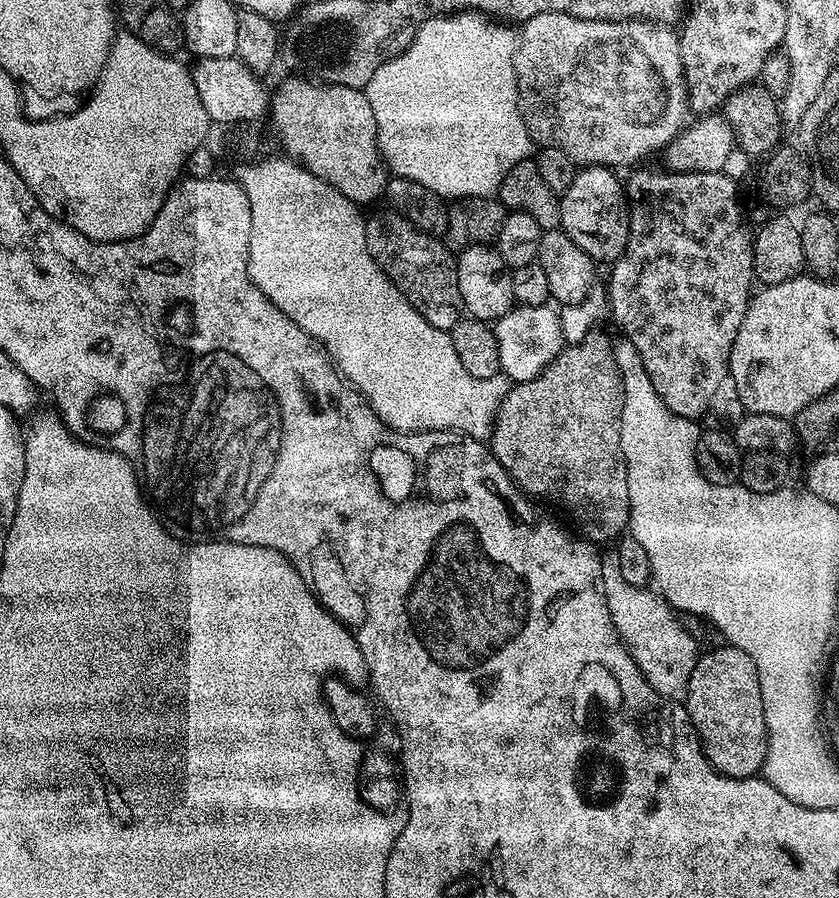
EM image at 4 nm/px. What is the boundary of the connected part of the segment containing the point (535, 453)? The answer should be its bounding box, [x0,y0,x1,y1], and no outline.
[490,338,630,545]

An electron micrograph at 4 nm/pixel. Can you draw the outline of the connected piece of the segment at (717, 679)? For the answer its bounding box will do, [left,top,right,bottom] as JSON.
[686,646,768,780]

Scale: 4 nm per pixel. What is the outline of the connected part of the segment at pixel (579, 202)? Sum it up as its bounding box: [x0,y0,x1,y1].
[560,166,630,262]

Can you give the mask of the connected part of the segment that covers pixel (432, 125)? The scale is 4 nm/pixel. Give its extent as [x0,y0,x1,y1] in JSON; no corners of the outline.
[366,12,534,201]

